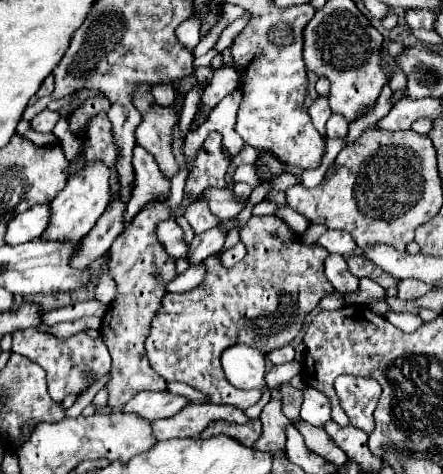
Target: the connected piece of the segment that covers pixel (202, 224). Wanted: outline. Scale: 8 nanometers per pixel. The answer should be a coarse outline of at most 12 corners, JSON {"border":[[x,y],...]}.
{"border":[[203,199],[189,205],[185,219],[195,233],[203,233],[219,223]]}

